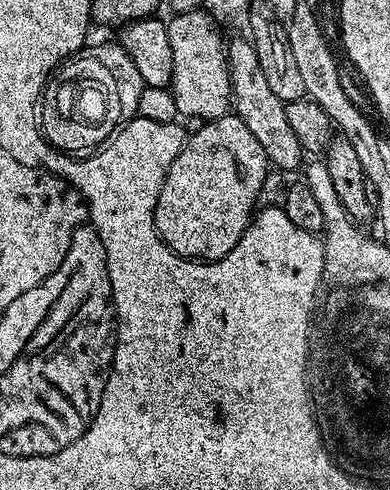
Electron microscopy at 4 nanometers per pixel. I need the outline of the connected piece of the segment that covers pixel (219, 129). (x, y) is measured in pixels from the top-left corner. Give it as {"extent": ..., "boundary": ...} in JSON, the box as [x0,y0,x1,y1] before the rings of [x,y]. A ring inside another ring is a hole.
{"extent":[154,113,270,261],"boundary":[[[229,113],[199,124],[200,131],[187,136],[184,148],[174,157],[166,173],[166,181],[158,193],[154,209],[156,231],[169,249],[183,259],[215,261],[226,257],[234,245],[244,236],[244,230],[254,218],[254,208],[262,189],[263,178],[270,170],[270,164],[262,145],[258,145],[254,133],[235,114]]]}

